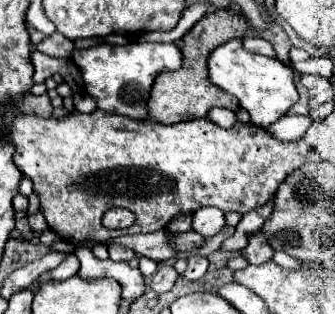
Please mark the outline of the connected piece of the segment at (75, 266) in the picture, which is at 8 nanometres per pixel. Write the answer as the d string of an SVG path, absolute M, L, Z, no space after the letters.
M69 254L69 256L63 260L63 264L61 264L59 268L41 274L39 280L41 280L41 282L47 282L47 280L65 280L65 278L77 274L77 270L79 270L79 260L77 260L75 254Z

